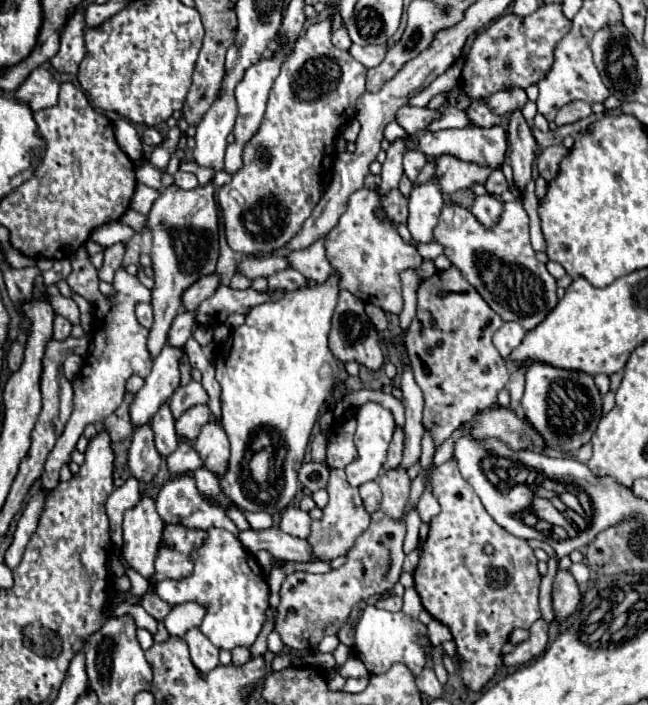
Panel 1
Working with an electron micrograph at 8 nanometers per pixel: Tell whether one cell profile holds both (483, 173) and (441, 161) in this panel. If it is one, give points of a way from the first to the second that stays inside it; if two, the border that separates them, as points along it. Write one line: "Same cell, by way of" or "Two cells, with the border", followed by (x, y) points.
Same cell, by way of (460, 171)

